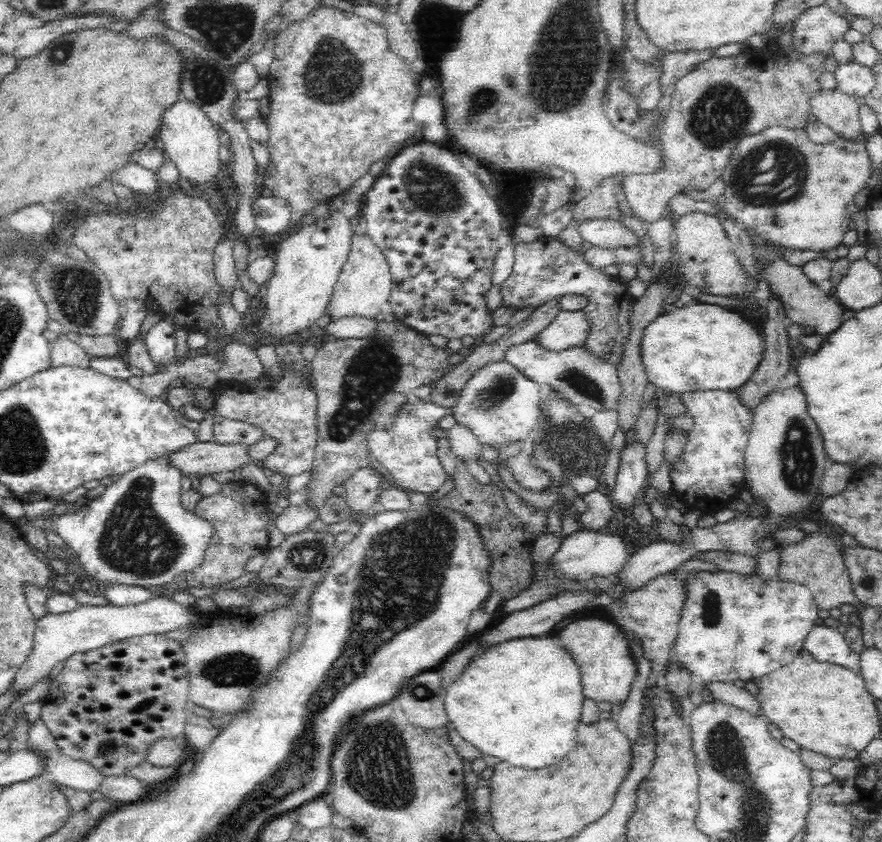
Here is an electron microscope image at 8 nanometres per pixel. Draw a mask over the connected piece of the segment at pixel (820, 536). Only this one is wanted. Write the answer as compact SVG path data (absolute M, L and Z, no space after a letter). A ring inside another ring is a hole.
M818 530L806 534L800 543L785 543L780 552L780 566L777 577L790 582L806 585L813 594L819 610L839 608L842 604L852 604L856 600L850 580L850 573L843 550L838 541L830 538L830 535Z

